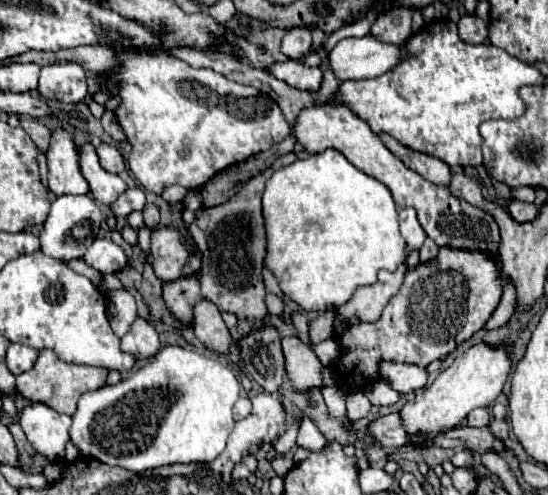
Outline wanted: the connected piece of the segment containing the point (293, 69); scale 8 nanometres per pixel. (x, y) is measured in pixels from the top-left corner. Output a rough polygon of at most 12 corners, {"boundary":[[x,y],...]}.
{"boundary":[[287,59],[273,63],[269,73],[305,91],[317,91],[323,79],[319,67]]}

